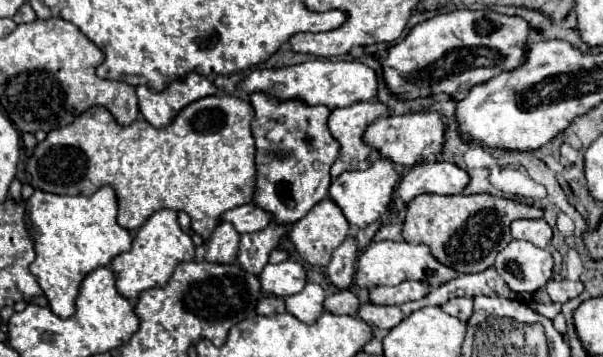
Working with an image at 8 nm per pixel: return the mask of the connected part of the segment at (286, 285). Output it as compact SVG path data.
M285 260L281 264L267 264L259 274L261 292L287 298L305 288L305 270L301 264Z

